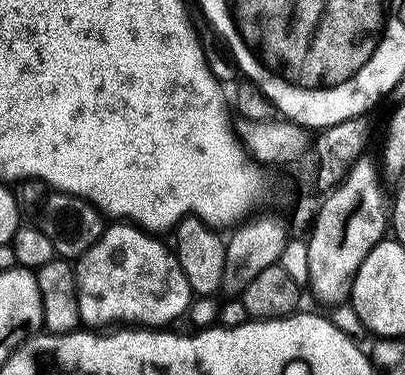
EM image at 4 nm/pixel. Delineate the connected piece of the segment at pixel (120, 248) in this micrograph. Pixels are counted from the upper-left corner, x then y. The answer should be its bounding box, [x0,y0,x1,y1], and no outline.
[75,221,194,329]

